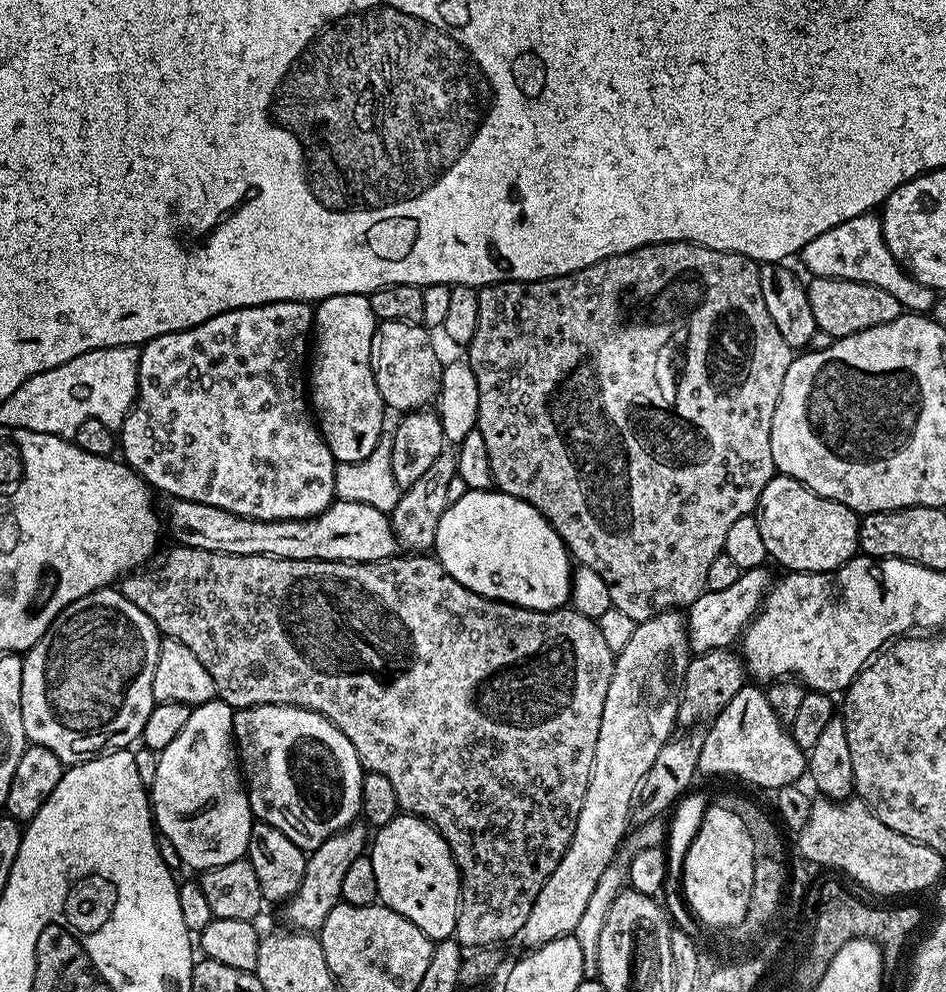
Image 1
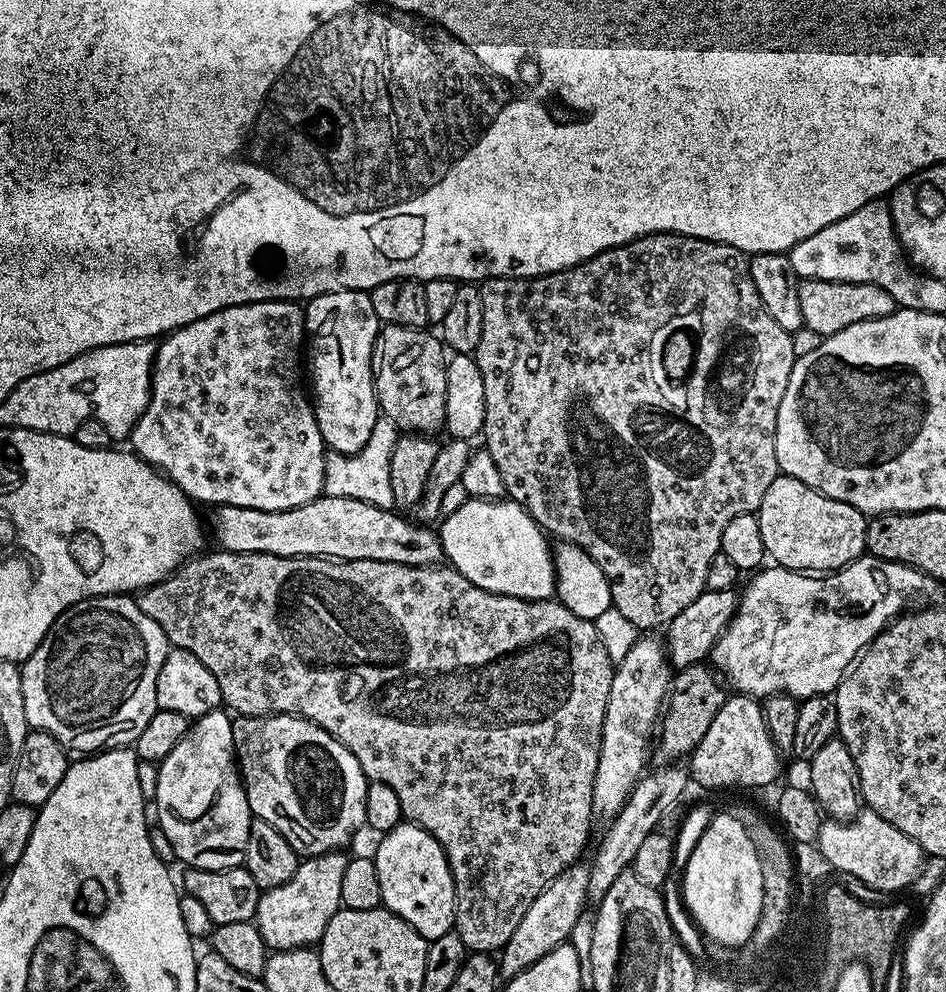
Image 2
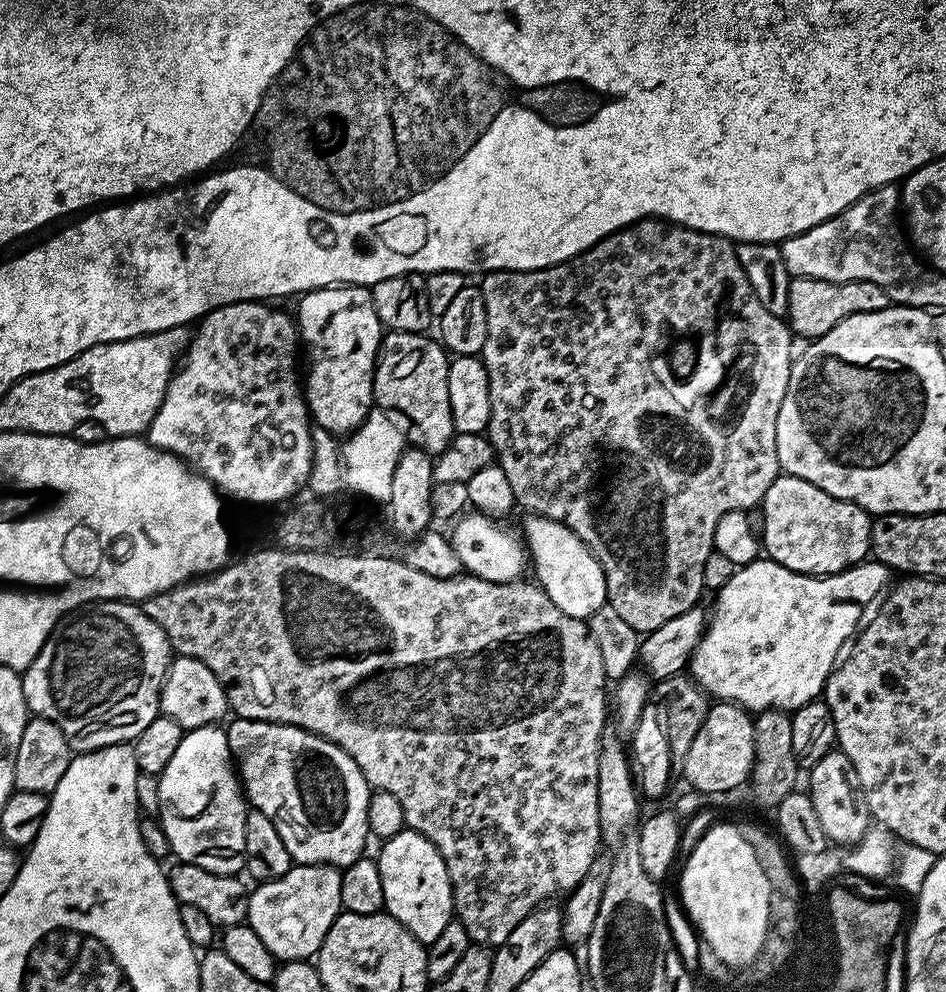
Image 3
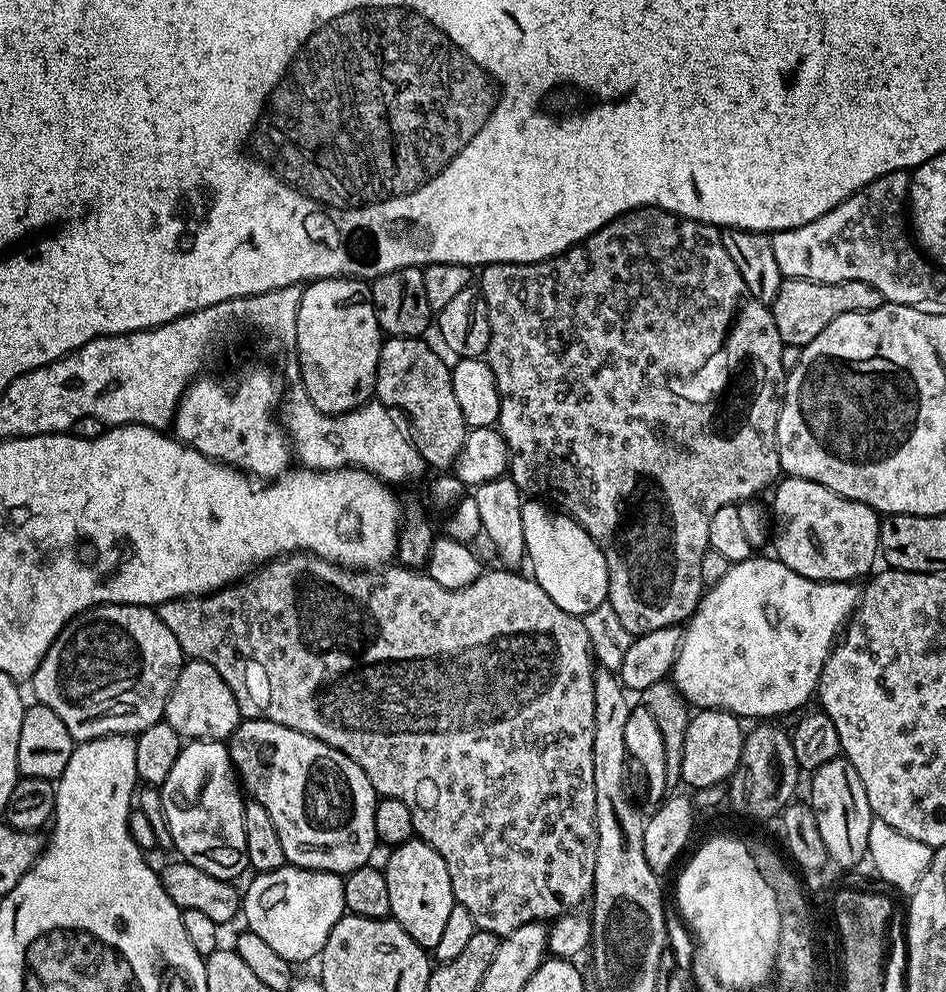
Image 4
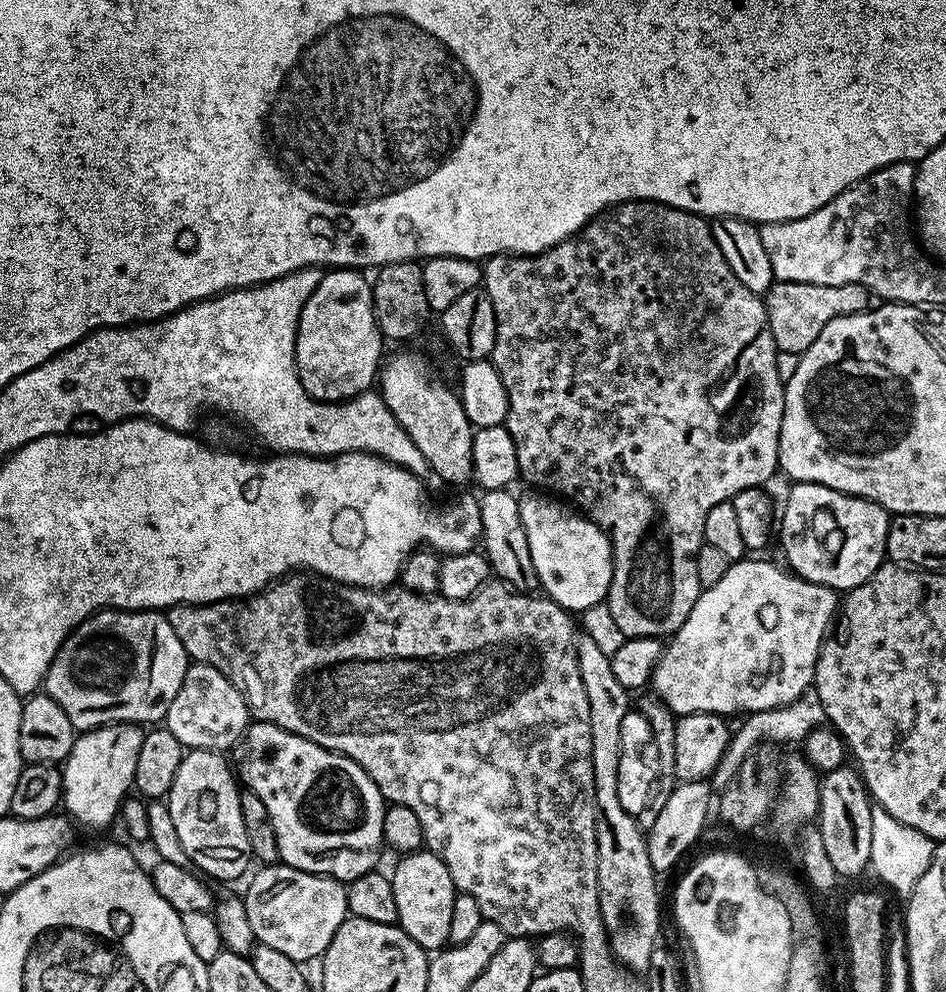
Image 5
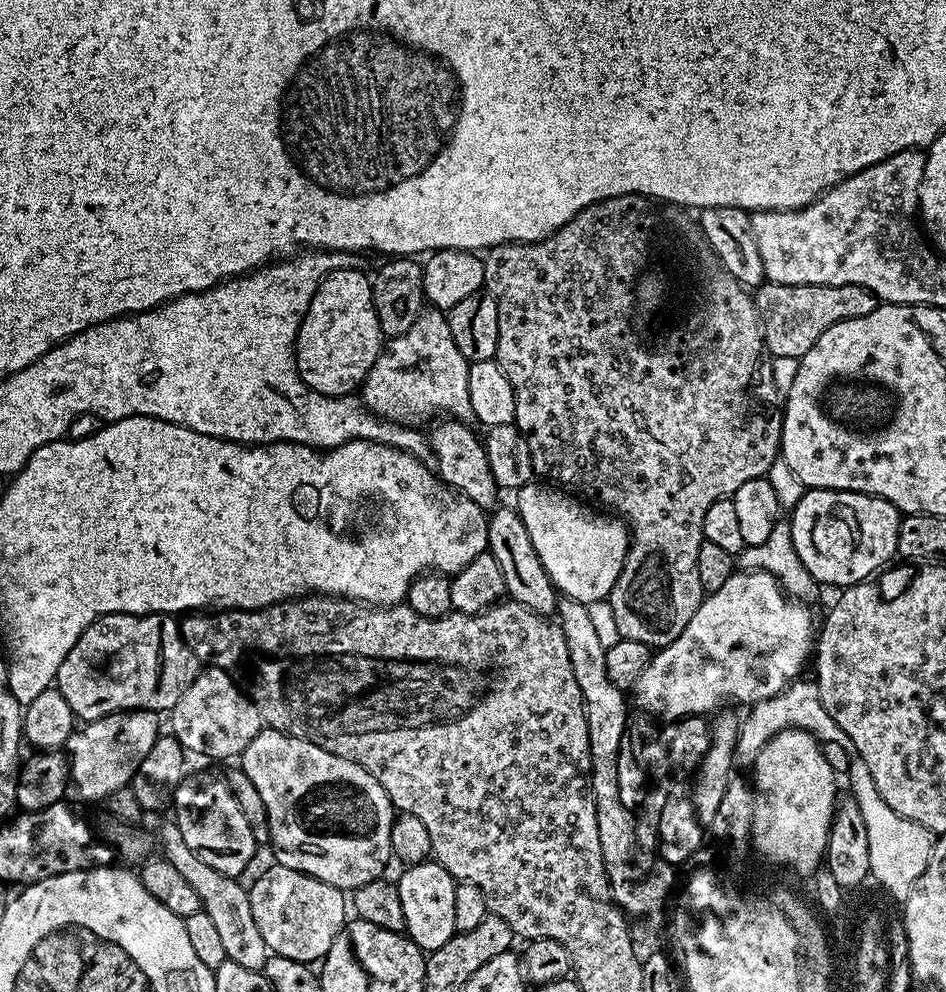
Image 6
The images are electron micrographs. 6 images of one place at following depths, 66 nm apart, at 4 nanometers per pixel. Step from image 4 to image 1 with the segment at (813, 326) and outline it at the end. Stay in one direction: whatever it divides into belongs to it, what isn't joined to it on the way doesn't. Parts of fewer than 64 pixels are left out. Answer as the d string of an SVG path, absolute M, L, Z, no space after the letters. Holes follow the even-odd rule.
M812 276L809 281L806 287L810 298L810 311L814 314L816 327L819 331L832 334L835 338L870 330L886 322L894 322L894 318L902 315L898 298L894 298L894 294L886 294L886 290L878 286L825 276Z

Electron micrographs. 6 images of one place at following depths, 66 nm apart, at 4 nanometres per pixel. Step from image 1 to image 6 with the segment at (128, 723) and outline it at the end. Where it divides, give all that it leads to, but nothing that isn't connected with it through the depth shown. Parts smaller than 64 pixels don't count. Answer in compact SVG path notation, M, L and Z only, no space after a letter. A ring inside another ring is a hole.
M115 612L109 616L96 617L96 621L84 631L82 638L78 638L78 642L74 642L70 654L66 654L66 658L62 658L62 666L58 666L55 687L59 688L62 698L66 698L66 702L70 702L70 710L76 716L77 721L80 722L97 720L115 712L137 711L163 714L163 712L167 713L172 709L178 702L178 698L182 698L182 690L186 690L186 686L190 686L190 682L194 682L194 678L201 667L200 661L197 660L195 654L186 646L186 642L182 638L180 625L175 615L151 612L149 616L135 616L134 614L126 614L125 612Z

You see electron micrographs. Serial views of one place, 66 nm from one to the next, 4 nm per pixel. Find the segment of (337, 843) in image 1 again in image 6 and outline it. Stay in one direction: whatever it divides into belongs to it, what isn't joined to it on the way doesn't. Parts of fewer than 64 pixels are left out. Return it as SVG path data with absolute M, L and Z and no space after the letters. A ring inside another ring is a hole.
M273 863L271 867L266 869L248 888L250 911L254 914L254 923L262 933L262 939L266 942L269 953L282 958L294 958L294 962L302 962L306 965L311 965L312 960L323 961L334 938L346 923L346 915L344 916L344 908L346 912L345 893L318 878L307 876L298 870L290 870L281 864Z

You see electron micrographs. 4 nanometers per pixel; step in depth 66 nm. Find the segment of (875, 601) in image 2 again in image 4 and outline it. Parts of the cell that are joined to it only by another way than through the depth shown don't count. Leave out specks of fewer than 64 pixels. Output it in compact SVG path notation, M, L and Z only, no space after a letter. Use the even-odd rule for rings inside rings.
M754 554L749 560L743 560L731 565L726 570L722 582L718 582L713 588L707 589L704 595L700 597L700 605L696 607L695 612L692 613L686 627L683 629L680 649L670 673L670 680L676 691L688 701L693 709L720 708L724 712L733 712L741 718L747 718L747 716L780 718L776 716L784 716L787 712L802 707L811 696L813 699L820 683L822 666L837 643L842 629L847 625L852 613L856 611L857 604L860 602L861 589L855 583L846 580L811 580L794 570L790 570L782 561L773 558L771 555L768 555L769 557L760 555L764 554Z

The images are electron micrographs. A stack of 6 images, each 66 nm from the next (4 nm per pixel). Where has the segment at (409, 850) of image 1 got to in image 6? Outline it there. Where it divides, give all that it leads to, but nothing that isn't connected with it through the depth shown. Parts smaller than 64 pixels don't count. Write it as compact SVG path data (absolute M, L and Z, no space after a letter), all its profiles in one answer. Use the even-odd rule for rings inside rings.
M425 862L410 864L403 869L400 880L395 881L398 898L402 898L402 914L406 914L406 935L420 951L427 954L446 946L457 933L454 926L454 890L457 881L441 864Z

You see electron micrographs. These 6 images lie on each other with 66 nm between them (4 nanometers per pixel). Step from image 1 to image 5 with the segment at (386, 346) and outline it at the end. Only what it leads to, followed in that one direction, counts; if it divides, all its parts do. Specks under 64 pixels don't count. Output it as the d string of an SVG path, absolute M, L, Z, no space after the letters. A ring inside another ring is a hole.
M400 352L389 360L387 357L378 376L378 391L394 418L398 418L402 430L410 434L414 446L418 446L426 462L430 462L435 479L448 484L464 484L473 479L473 426L466 418L459 395L440 381L430 361L423 360L416 352Z

